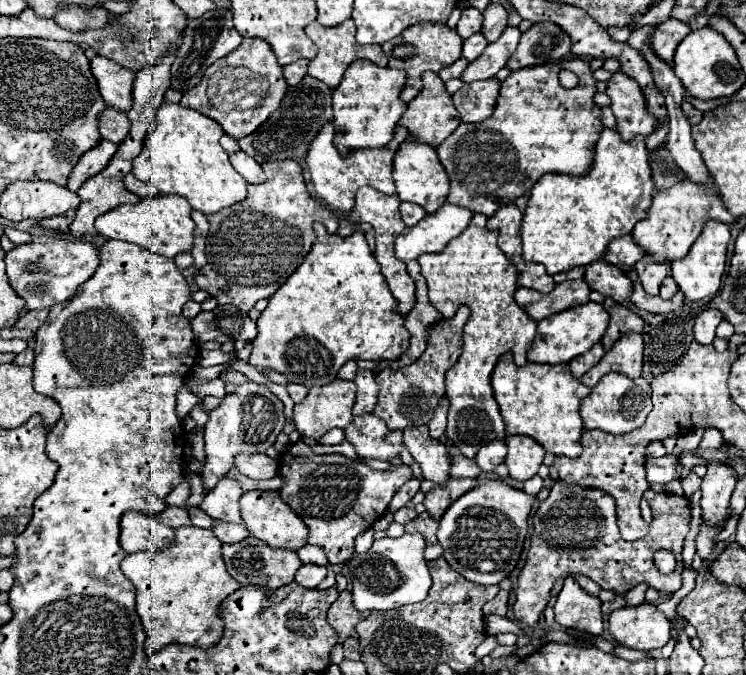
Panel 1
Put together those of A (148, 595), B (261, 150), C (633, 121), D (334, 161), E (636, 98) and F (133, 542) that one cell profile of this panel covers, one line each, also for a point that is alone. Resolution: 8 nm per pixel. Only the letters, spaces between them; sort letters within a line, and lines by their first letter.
A
B
C E
D
F

